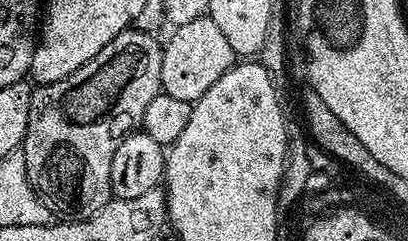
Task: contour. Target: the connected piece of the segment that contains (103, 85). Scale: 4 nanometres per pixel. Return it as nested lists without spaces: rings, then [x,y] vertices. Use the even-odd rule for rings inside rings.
[[[135,31],[117,34],[117,38],[113,38],[101,54],[93,54],[81,70],[73,70],[73,74],[69,74],[69,78],[61,78],[61,82],[40,84],[31,93],[29,126],[25,130],[21,151],[29,182],[56,217],[83,220],[86,216],[97,214],[101,206],[112,200],[109,170],[113,154],[117,154],[117,146],[121,146],[126,136],[142,125],[149,102],[160,95],[163,86],[160,41],[155,41],[147,32]]]

